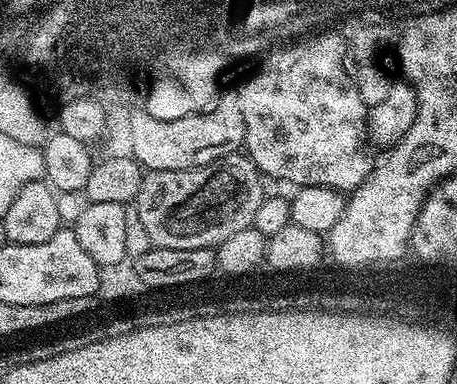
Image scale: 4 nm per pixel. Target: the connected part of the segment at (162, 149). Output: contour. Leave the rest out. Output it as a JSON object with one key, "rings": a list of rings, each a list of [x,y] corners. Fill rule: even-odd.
{"rings":[[[236,92],[223,93],[217,104],[209,112],[198,112],[192,116],[178,118],[177,121],[163,121],[152,118],[144,110],[138,110],[128,120],[128,144],[132,159],[136,160],[141,168],[148,172],[158,170],[186,170],[194,166],[206,166],[206,162],[214,162],[223,156],[229,156],[237,151],[244,143],[244,123],[242,122],[242,106],[238,106]]]}

